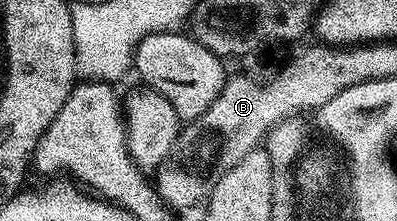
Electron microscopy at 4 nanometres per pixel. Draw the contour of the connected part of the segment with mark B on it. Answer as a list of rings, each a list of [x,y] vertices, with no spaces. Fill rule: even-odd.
[[[377,41],[356,45],[320,45],[301,51],[290,63],[285,63],[270,79],[252,79],[249,75],[226,78],[215,101],[197,119],[190,119],[178,130],[171,153],[155,172],[155,188],[165,201],[186,199],[204,204],[219,185],[219,177],[247,153],[260,148],[274,127],[286,120],[296,120],[304,111],[320,111],[331,97],[339,97],[343,89],[365,83],[365,49],[377,49]]]

